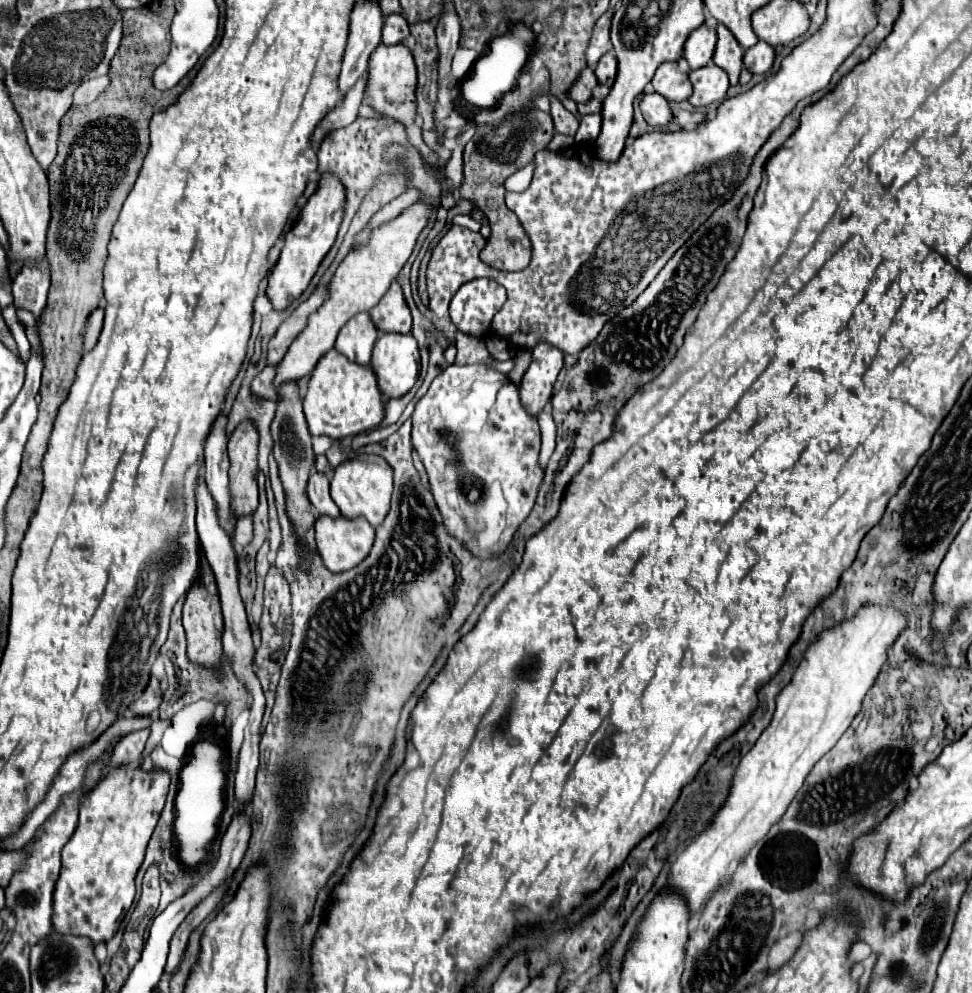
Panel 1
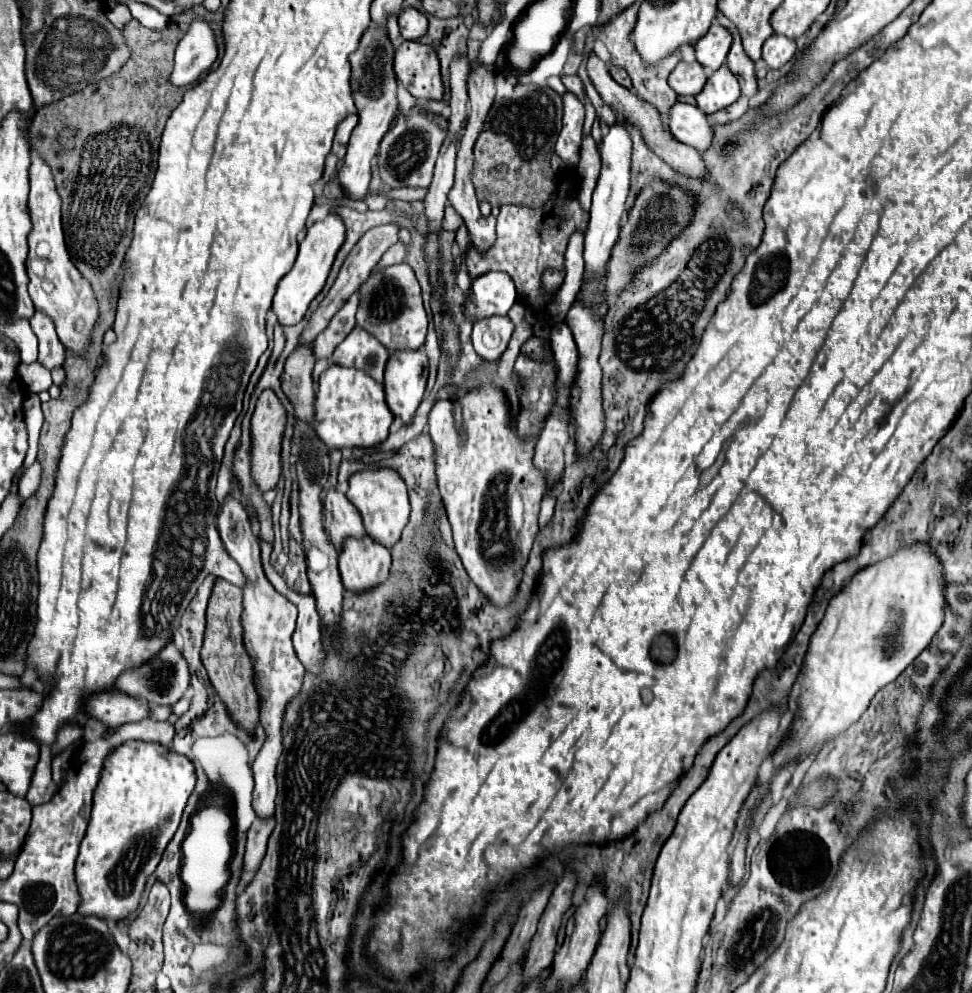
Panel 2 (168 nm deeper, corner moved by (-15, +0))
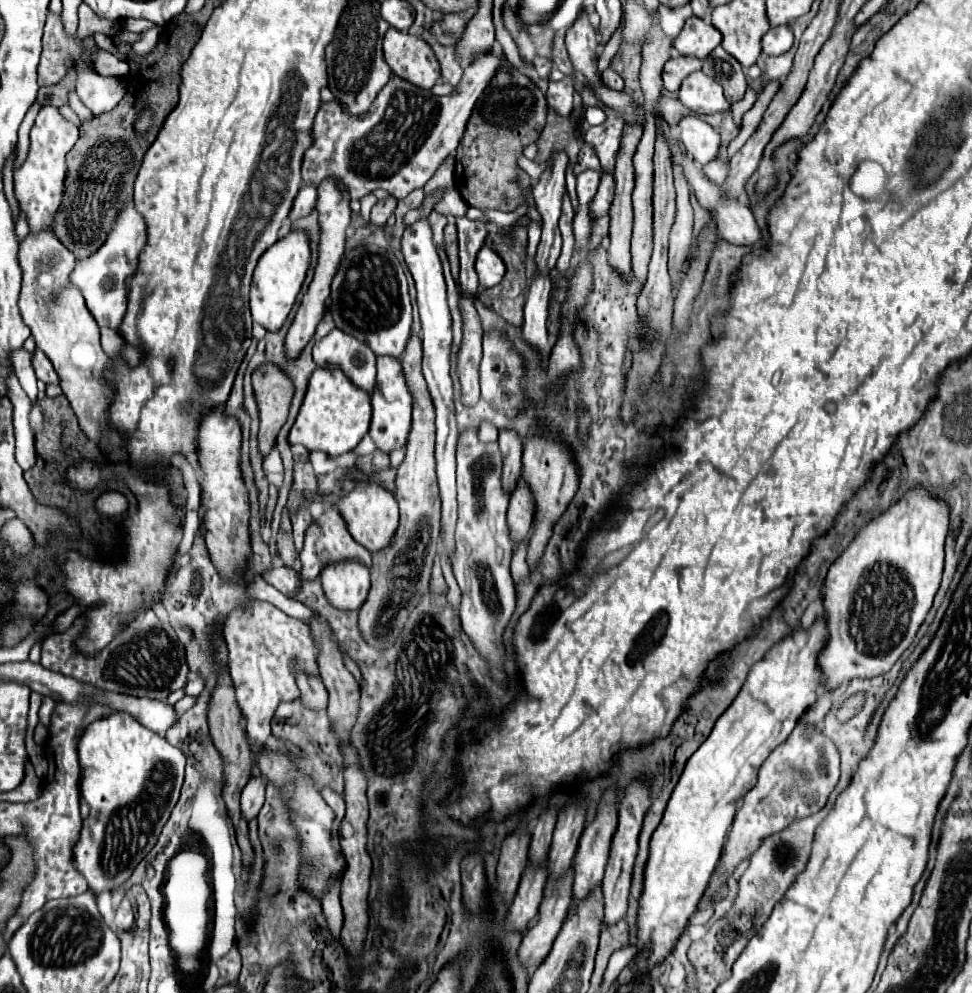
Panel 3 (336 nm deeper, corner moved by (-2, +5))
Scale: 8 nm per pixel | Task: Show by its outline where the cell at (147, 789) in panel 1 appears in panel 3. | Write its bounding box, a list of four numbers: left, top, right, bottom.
[74,711,184,895]

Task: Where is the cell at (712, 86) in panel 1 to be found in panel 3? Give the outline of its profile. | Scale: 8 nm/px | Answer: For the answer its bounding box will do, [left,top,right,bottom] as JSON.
[678,71,730,115]

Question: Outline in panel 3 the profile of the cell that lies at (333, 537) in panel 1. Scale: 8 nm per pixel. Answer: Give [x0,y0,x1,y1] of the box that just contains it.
[320,561,370,611]

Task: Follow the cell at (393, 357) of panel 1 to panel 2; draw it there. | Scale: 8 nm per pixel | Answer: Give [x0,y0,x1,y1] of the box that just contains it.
[385,350,427,424]

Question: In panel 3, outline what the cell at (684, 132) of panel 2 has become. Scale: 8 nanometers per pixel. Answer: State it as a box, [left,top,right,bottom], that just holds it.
[680,115,722,165]

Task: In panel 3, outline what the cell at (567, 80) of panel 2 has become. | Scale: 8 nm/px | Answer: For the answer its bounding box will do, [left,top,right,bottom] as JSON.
[532,57,552,79]

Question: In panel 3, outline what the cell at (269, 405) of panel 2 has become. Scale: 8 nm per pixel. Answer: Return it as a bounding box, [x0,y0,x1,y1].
[252,363,294,455]

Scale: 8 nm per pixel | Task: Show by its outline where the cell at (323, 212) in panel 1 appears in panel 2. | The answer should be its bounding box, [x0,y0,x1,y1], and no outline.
[273,214,345,326]

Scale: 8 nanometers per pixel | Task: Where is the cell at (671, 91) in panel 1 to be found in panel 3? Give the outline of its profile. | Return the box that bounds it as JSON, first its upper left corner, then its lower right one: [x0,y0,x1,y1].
[662,57,702,91]

